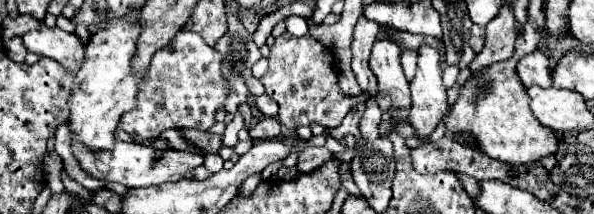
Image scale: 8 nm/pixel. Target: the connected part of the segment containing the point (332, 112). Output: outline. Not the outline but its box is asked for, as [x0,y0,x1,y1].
[260,33,368,129]

